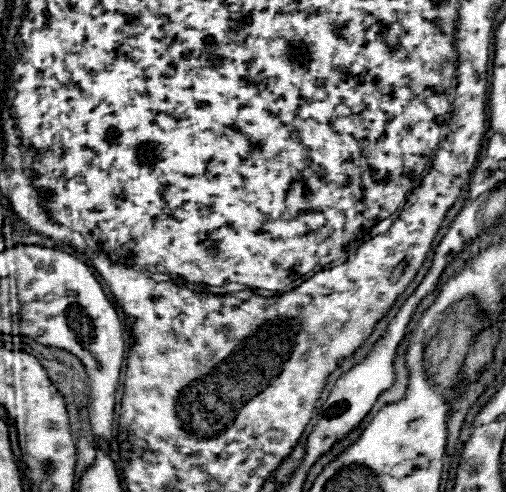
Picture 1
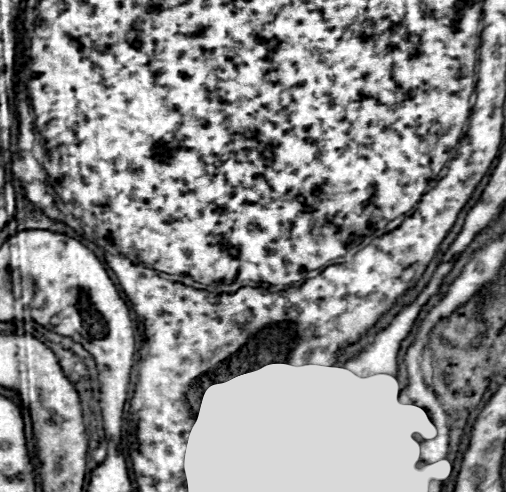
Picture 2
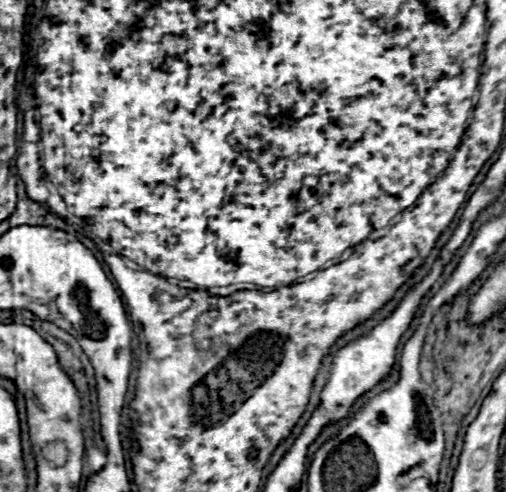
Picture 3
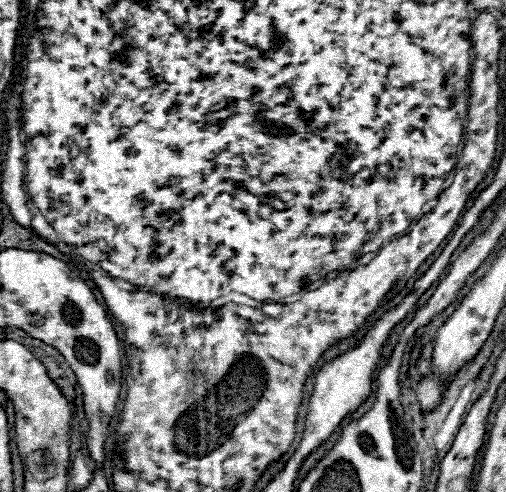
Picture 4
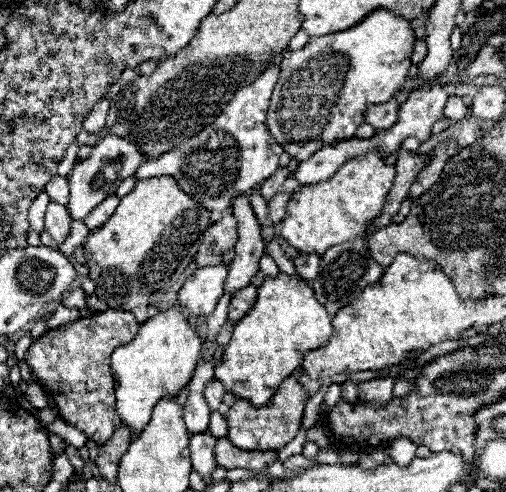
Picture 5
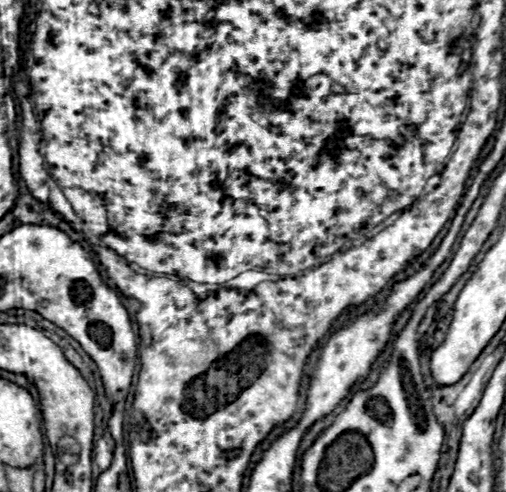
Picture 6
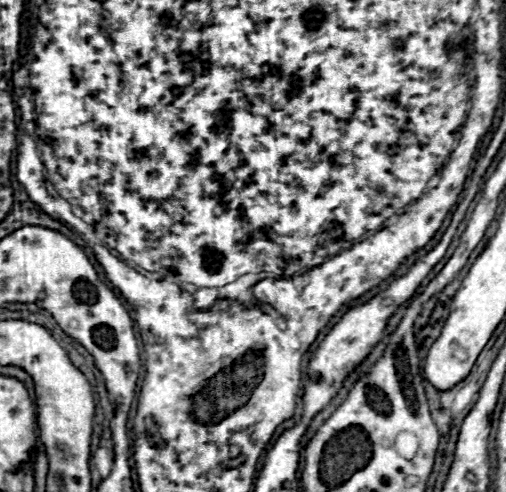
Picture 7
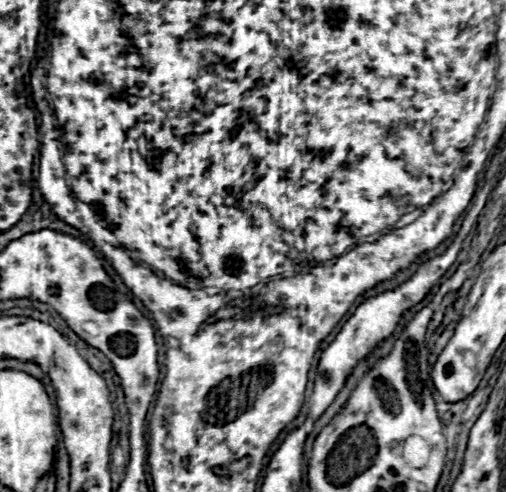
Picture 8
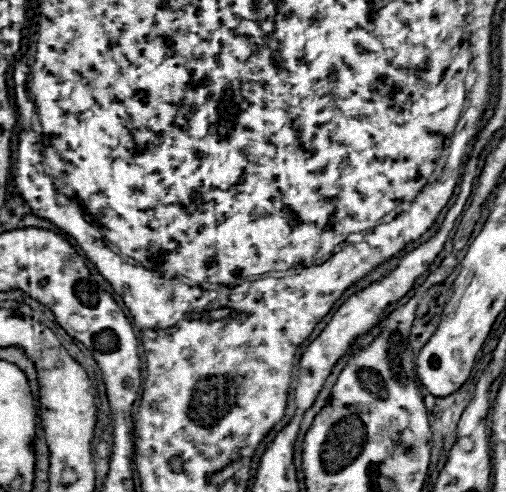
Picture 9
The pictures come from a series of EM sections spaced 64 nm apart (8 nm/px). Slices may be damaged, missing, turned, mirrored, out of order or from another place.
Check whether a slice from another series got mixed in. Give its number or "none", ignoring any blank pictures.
5

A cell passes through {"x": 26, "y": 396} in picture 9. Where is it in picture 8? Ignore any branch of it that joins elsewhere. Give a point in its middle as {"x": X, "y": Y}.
{"x": 14, "y": 414}

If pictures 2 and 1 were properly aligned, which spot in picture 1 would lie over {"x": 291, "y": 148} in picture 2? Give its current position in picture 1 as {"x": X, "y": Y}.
{"x": 277, "y": 147}

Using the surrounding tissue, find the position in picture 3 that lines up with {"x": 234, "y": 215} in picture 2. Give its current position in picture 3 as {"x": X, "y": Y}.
{"x": 232, "y": 221}

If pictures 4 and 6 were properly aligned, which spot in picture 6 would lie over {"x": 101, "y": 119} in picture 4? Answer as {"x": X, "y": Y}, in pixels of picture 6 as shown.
{"x": 112, "y": 99}

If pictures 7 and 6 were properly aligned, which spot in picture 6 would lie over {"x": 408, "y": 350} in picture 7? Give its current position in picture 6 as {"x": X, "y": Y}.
{"x": 408, "y": 351}

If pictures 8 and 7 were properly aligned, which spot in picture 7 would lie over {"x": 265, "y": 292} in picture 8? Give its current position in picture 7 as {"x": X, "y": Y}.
{"x": 243, "y": 291}

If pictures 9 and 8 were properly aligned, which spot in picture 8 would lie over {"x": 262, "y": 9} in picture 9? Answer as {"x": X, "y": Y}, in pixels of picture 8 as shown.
{"x": 285, "y": 7}

